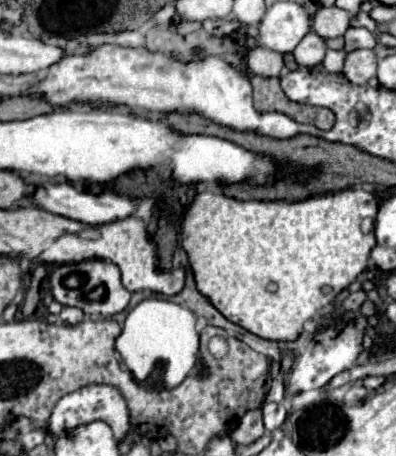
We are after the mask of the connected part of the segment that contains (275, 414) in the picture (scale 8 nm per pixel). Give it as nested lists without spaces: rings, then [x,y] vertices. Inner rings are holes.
[[[266,402],[262,406],[262,410],[264,410],[264,424],[266,424],[268,432],[280,428],[286,420],[286,414],[288,414],[282,404],[272,404],[272,402]]]

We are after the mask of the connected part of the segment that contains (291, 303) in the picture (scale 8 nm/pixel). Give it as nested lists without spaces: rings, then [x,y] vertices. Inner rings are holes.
[[[346,188],[334,194],[322,194],[322,196],[310,196],[298,202],[288,202],[288,200],[274,200],[274,202],[264,202],[264,200],[250,200],[250,202],[242,202],[236,198],[228,198],[224,194],[216,194],[216,192],[200,192],[194,202],[190,204],[190,210],[184,218],[184,226],[182,226],[182,248],[186,250],[188,258],[190,258],[190,266],[194,270],[194,278],[196,278],[196,286],[198,290],[210,298],[210,302],[234,324],[262,336],[268,340],[296,340],[302,332],[302,326],[306,320],[310,320],[322,306],[334,302],[334,298],[348,288],[356,276],[366,268],[370,250],[376,244],[374,238],[374,228],[370,228],[376,220],[376,212],[379,209],[379,202],[376,196],[366,190],[360,188]],[[324,288],[330,288],[328,294],[324,294]]]

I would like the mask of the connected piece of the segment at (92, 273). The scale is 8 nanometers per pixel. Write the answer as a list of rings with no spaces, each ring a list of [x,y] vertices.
[[[100,258],[58,266],[50,276],[50,290],[62,306],[76,306],[82,308],[86,314],[98,318],[114,316],[122,312],[130,302],[130,292],[122,284],[120,268],[114,262],[100,260]]]

